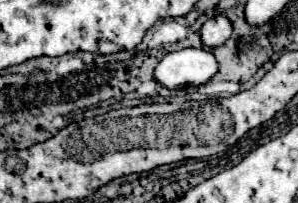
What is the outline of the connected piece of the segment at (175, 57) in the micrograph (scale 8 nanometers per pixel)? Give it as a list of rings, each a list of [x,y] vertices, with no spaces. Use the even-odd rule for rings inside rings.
[[[181,49],[167,53],[155,67],[153,77],[167,89],[203,85],[217,73],[217,61],[207,49]]]

